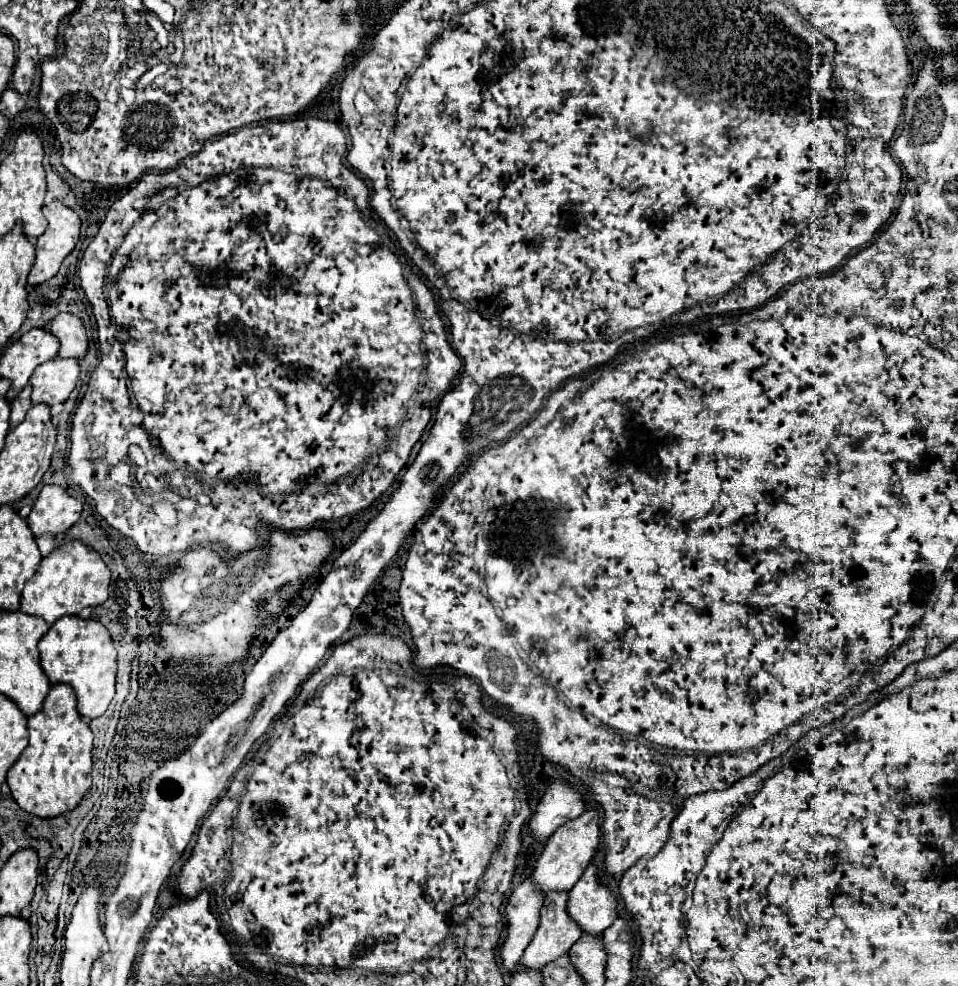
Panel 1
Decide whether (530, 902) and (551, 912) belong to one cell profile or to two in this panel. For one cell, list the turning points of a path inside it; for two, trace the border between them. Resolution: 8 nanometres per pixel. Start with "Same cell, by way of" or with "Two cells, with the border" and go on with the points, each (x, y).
Two cells, with the border (521, 958), (525, 953), (525, 948), (529, 946), (533, 936), (535, 936), (535, 932), (538, 930), (540, 911), (545, 903), (545, 894)

